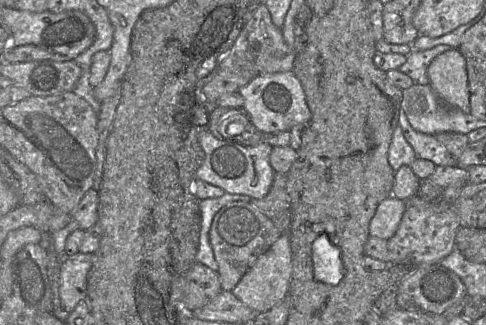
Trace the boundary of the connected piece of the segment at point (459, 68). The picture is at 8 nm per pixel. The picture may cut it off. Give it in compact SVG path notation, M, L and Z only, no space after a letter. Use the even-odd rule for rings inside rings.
M459 48L436 56L428 66L427 75L429 85L443 104L470 113L466 60Z

